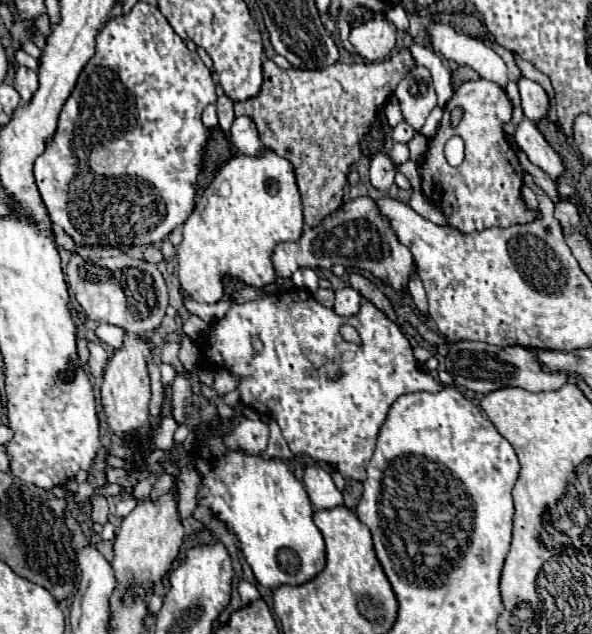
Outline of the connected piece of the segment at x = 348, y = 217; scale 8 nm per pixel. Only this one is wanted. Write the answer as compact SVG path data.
M361 196L343 204L343 208L329 214L319 226L303 228L303 236L297 242L279 244L273 252L273 264L277 276L289 278L297 268L331 268L333 264L343 264L345 268L367 270L383 284L391 286L397 292L407 288L413 272L415 260L407 246L403 246L393 228L389 226L389 218L385 218L375 200L369 196Z

